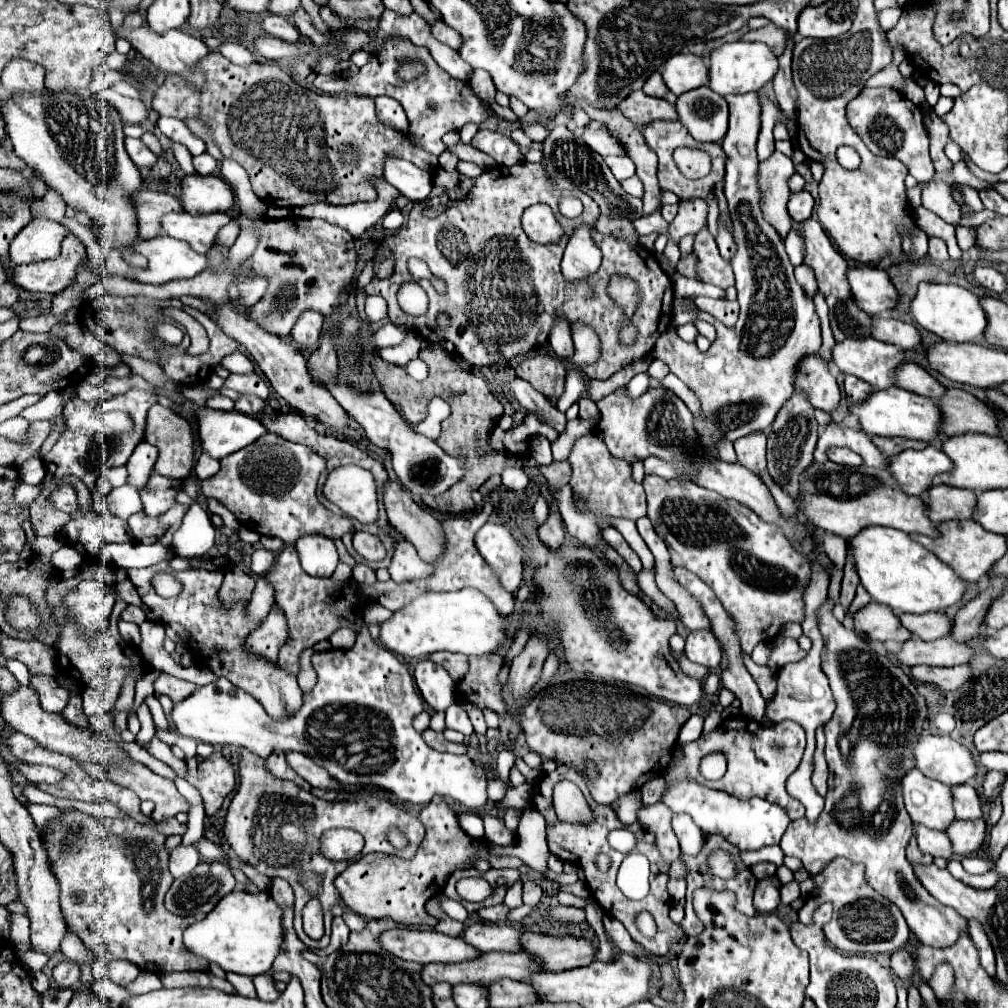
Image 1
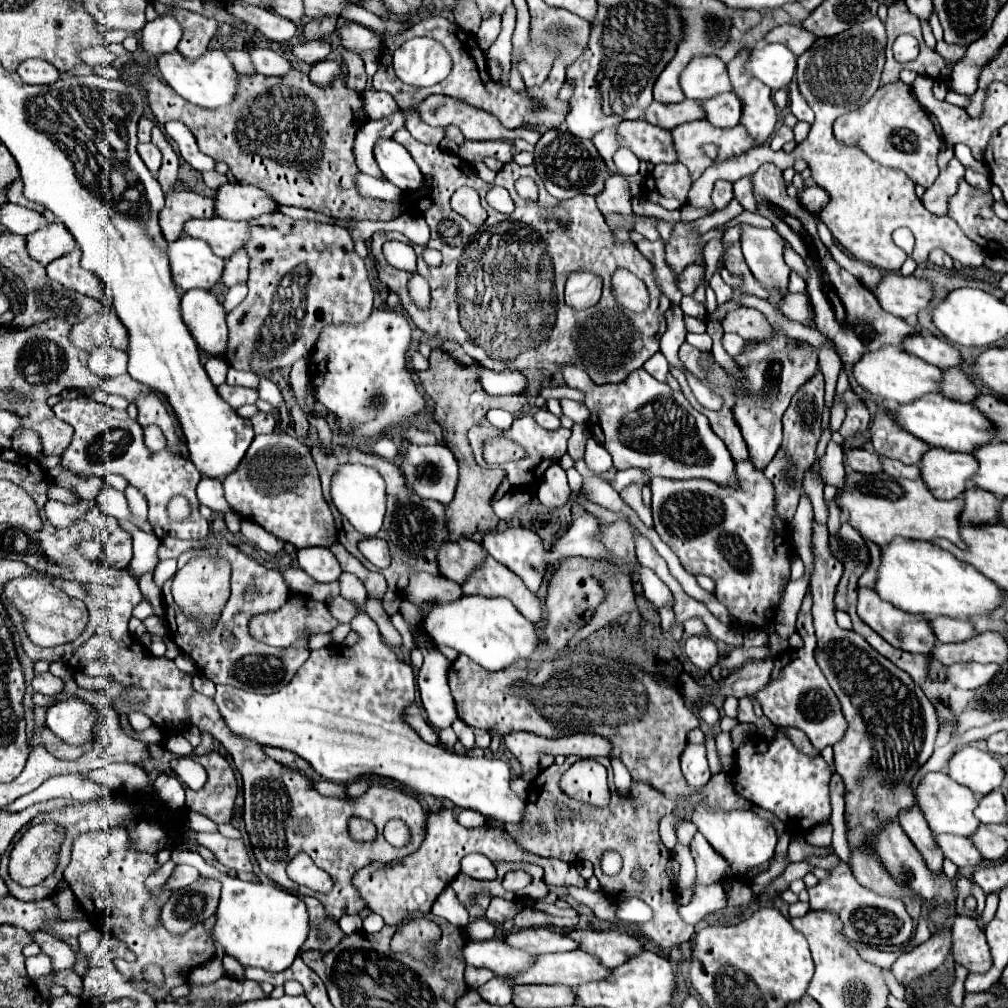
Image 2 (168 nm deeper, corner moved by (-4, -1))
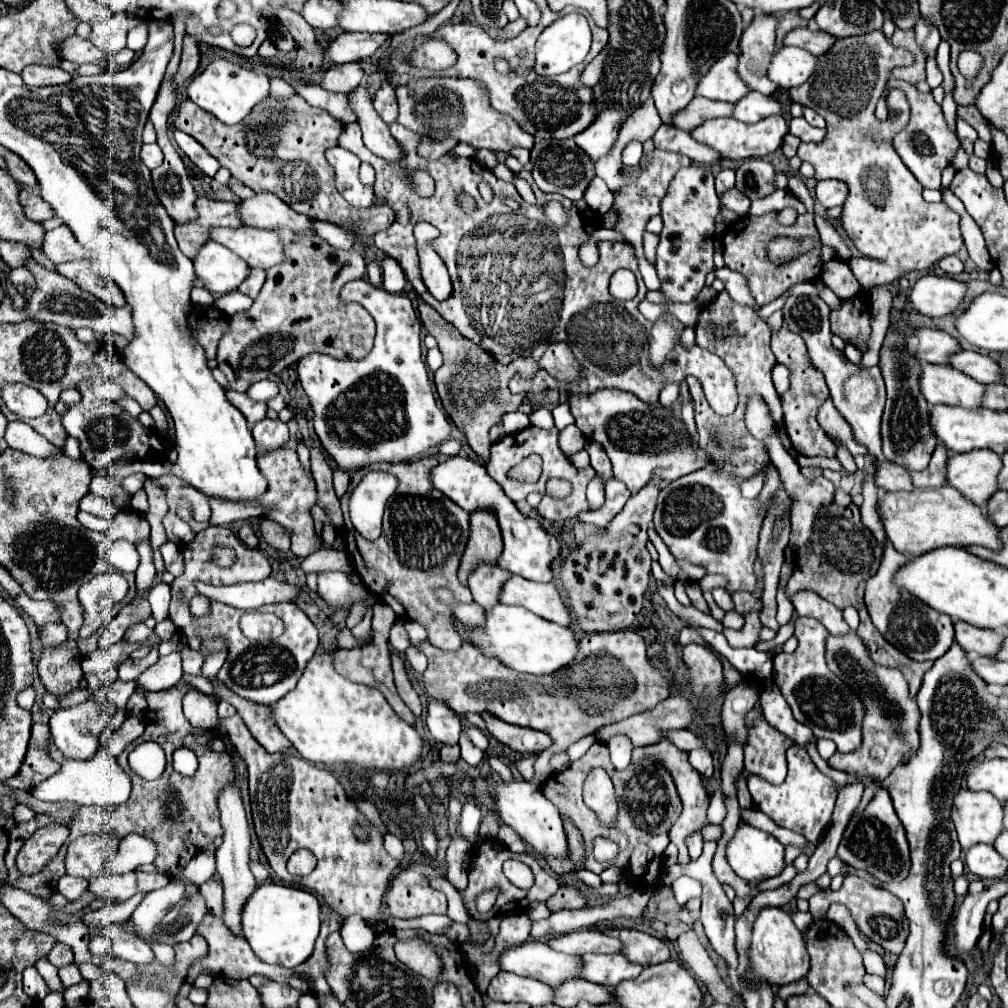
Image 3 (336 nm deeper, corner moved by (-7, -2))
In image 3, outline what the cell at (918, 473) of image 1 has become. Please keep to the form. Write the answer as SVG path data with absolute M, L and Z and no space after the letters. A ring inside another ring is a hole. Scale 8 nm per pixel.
M976 449L948 459L948 483L962 495L984 507L990 495L998 491L998 471L1002 469L1002 457L994 451Z

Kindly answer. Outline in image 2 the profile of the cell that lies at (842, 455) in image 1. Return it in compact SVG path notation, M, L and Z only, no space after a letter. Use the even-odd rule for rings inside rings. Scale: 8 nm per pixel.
M853 448L845 454L845 464L855 470L855 472L865 472L865 474L877 474L881 472L879 456L875 452L867 452L863 448Z

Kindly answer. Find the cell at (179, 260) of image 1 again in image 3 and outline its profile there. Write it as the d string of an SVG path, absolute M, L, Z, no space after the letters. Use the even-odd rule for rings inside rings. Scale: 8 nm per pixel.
M208 241L198 257L194 259L196 269L196 287L206 287L214 295L226 295L250 275L250 265L234 255L228 247L222 247L220 243Z

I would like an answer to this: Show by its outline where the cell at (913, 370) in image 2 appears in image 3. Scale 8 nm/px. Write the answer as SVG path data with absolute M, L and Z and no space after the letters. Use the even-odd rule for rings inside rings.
M922 365L924 373L920 379L922 393L930 405L962 405L970 409L980 409L986 393L986 385L974 381L962 371L950 365Z

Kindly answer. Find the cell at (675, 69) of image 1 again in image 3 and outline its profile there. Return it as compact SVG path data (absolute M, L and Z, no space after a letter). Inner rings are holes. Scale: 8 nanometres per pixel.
M728 53L722 59L718 59L718 63L714 63L714 67L710 67L710 71L698 83L696 95L730 103L736 103L738 99L748 95L750 87L742 83L736 67L738 67L736 53Z

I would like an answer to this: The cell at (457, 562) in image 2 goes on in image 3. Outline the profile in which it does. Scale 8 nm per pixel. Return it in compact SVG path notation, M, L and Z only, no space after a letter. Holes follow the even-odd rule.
M482 565L470 573L468 587L472 591L474 601L484 609L490 609L494 607L494 603L500 601L498 593L502 591L502 583L506 579L510 579L508 571L502 571L500 567L492 567L492 565Z

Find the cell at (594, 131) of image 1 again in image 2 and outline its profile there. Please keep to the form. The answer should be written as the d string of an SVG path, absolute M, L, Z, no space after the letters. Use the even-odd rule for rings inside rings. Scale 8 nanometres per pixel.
M645 120L619 122L615 134L619 148L629 148L643 162L675 162L671 132L659 126L653 126Z

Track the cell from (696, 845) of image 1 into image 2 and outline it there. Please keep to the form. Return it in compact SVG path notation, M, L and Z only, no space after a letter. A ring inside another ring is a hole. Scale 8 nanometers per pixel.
M695 834L691 840L691 854L697 864L697 884L713 884L723 878L727 872L727 860L715 852L715 848L703 838L703 834Z

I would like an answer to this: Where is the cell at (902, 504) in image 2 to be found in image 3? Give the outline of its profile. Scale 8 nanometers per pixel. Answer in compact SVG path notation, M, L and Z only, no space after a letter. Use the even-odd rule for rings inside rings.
M948 485L940 489L914 489L910 493L888 491L878 503L878 511L884 517L884 529L894 549L910 557L918 557L926 551L946 545L982 545L996 551L1002 549L1002 541L998 539L1000 529L996 527L996 523L990 523L988 515L978 505L970 503L970 499L966 499L958 489Z

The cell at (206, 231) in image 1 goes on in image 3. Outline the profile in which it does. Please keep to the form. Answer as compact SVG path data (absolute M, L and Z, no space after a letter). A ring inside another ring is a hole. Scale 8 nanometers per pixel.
M218 227L212 231L212 239L226 245L230 251L240 255L250 267L268 269L282 263L284 247L276 231L256 229L256 227Z

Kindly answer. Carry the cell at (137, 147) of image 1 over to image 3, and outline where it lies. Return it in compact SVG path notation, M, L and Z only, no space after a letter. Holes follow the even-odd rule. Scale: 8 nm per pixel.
M158 143L142 145L140 159L142 159L142 163L144 163L148 169L156 169L158 165L162 165L162 151L160 151Z

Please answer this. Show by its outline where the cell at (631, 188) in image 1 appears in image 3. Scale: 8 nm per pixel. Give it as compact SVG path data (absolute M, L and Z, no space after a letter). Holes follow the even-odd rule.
M594 177L590 181L590 187L584 191L584 201L588 203L590 209L594 209L596 213L604 215L606 211L610 211L614 195L612 195L612 191L606 187L606 183L600 177Z

